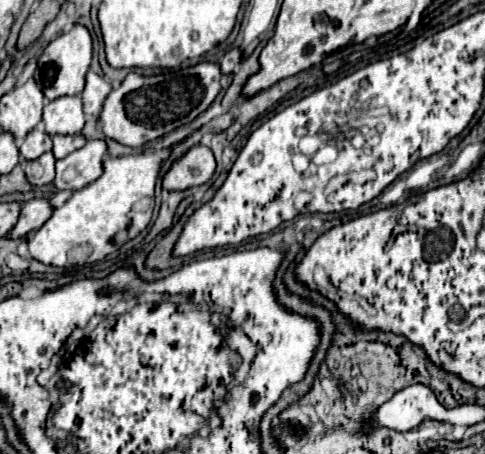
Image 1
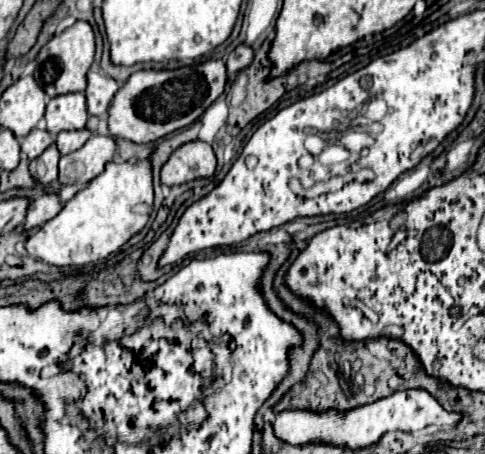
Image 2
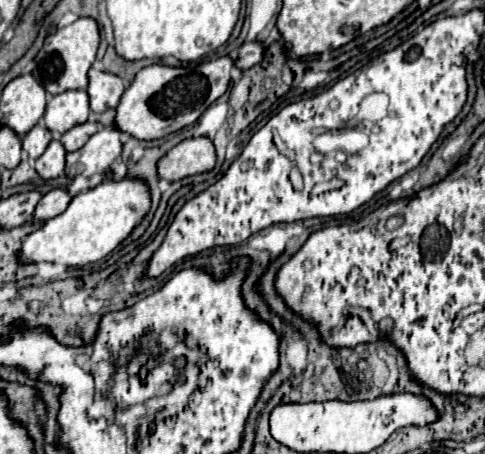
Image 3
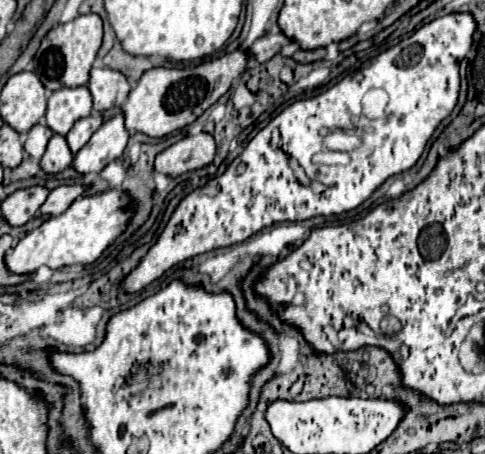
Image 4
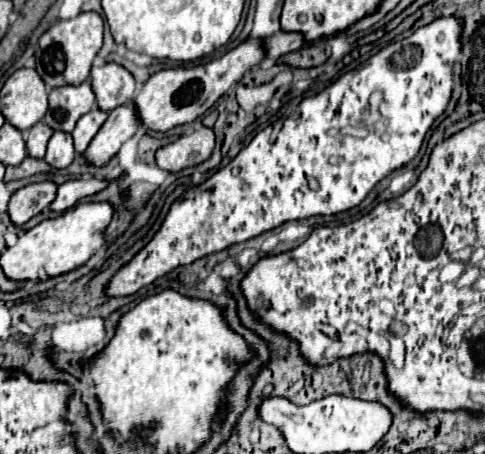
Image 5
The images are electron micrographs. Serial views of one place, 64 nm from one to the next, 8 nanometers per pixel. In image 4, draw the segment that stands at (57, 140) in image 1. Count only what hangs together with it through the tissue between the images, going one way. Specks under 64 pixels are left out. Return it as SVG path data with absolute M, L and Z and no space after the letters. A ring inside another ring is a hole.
M90 114L90 116L86 116L84 120L78 120L78 122L74 124L74 128L72 128L72 130L68 132L68 136L66 136L70 150L76 154L76 152L90 140L90 136L102 126L102 122L104 122L104 118L102 118L100 114L98 114L98 116Z

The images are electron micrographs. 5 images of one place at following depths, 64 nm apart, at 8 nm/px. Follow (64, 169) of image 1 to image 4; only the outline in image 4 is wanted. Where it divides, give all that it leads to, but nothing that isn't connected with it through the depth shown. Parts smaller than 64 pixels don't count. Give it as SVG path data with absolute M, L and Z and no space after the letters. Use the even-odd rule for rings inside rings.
M120 110L94 132L88 144L74 156L72 166L82 174L100 172L106 164L110 164L122 154L128 138L130 134L124 128L124 112Z

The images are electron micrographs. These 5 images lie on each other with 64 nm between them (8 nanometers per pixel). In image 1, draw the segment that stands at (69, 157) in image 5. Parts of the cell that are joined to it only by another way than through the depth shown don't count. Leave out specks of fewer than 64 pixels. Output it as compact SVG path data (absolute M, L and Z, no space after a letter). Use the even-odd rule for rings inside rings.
M46 152L44 156L26 162L28 182L34 184L34 186L50 184L54 180L54 164L56 164L56 158L52 156L52 152Z

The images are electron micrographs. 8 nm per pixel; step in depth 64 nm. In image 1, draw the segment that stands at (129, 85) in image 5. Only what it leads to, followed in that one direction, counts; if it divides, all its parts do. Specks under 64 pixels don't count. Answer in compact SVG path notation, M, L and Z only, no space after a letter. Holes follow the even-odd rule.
M88 72L86 74L86 88L82 92L82 102L84 102L84 112L88 116L100 116L100 108L104 104L104 100L108 98L108 94L112 92L112 84L108 80L104 80L102 76L98 76L96 72Z

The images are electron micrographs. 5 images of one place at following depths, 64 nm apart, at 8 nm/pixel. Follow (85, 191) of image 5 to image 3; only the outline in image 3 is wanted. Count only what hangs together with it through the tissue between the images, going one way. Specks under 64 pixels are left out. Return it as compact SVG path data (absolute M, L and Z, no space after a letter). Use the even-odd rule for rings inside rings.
M56 188L56 190L50 190L48 194L42 196L42 200L38 202L36 206L36 216L34 216L34 222L42 222L42 220L50 220L58 214L62 214L68 204L70 204L72 196L66 188Z

